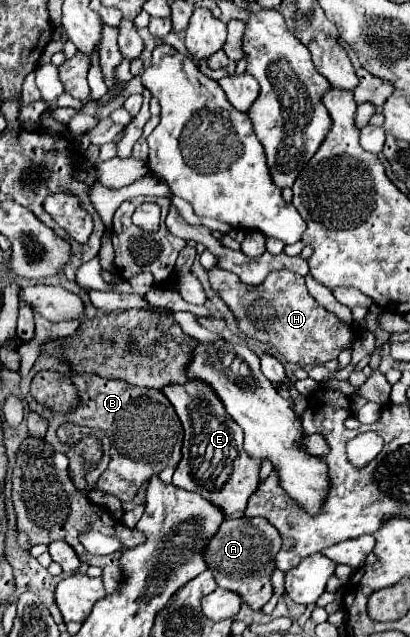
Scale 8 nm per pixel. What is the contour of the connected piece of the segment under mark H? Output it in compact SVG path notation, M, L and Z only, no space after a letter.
M223 268L207 270L211 288L223 298L223 302L231 308L237 318L239 330L271 350L277 350L285 356L287 362L295 362L301 366L315 366L327 360L335 360L339 352L355 340L353 328L345 328L345 324L319 306L307 292L305 280L299 274L289 270L271 272L265 284L247 286L233 272Z

